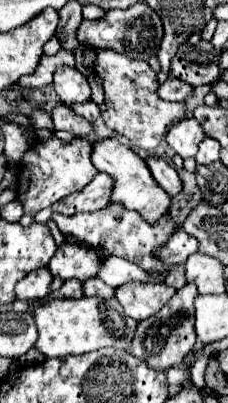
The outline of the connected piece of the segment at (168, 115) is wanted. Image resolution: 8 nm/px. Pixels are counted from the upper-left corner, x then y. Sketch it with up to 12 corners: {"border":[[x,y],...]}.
{"border":[[95,49],[105,125],[153,151],[185,119],[143,59]]}

